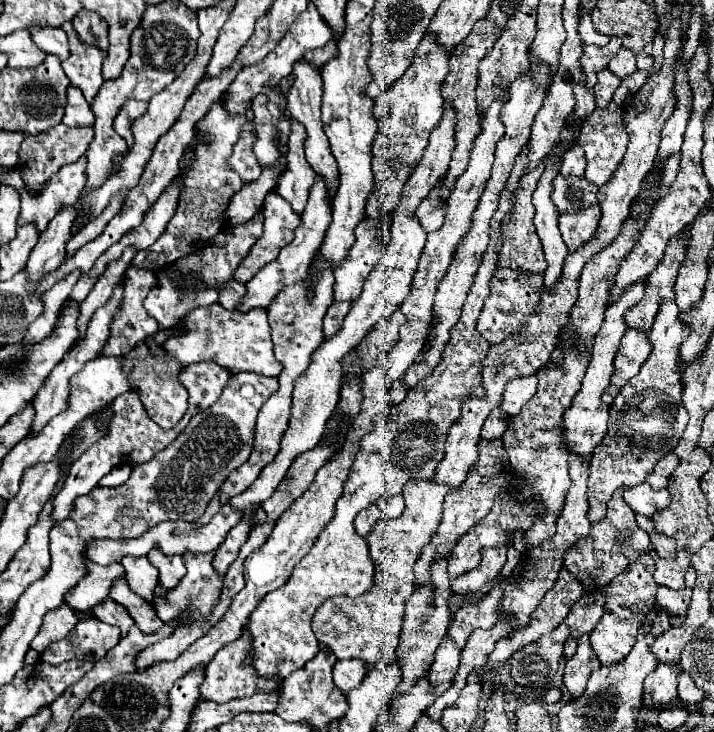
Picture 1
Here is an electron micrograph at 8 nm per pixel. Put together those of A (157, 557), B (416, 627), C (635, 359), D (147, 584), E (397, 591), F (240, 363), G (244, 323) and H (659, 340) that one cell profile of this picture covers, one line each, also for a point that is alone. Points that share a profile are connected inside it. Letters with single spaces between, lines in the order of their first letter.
A
B
C
D
E
F G
H

